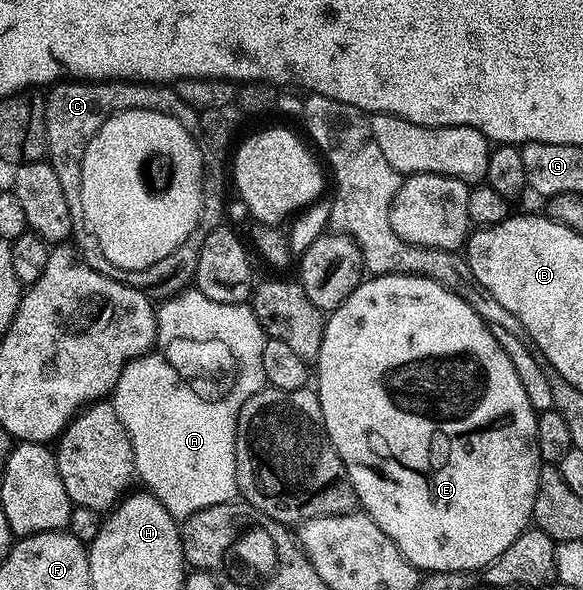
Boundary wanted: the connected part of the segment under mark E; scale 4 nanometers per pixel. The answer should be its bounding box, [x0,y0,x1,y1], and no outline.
[317,274,541,572]

